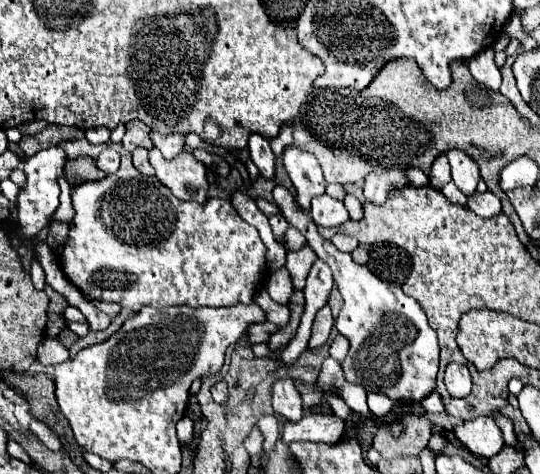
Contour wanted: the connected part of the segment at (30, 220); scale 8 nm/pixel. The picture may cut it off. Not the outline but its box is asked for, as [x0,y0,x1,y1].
[16,147,66,239]

